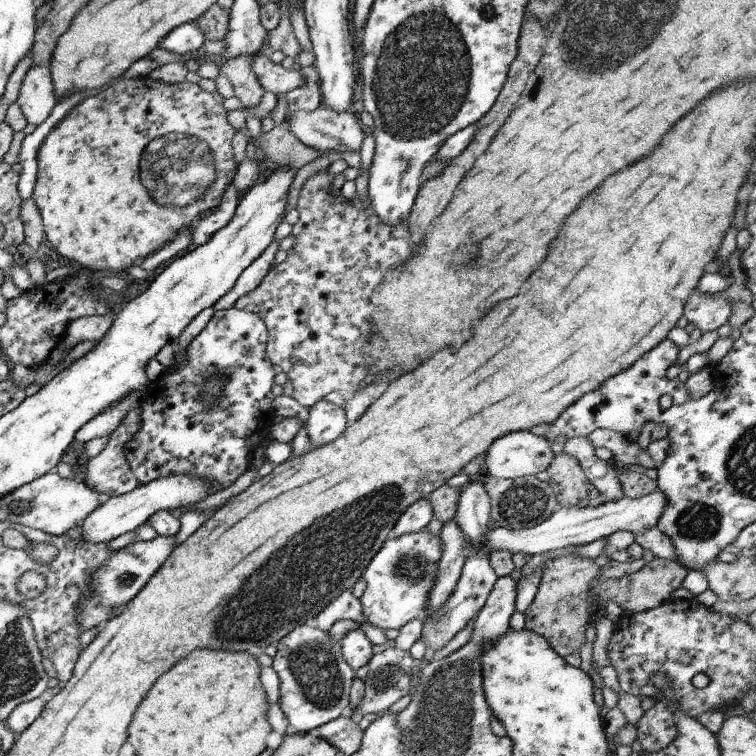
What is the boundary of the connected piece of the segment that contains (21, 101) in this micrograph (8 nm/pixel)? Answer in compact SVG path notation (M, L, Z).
M48 66L30 67L21 80L15 102L26 124L37 127L45 120L56 102Z

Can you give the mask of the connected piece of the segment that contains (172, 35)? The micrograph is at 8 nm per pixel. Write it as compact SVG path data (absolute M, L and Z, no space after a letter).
M197 20L187 22L173 28L171 32L165 34L157 47L167 50L171 54L183 55L186 52L194 52L201 50L205 36L199 30Z

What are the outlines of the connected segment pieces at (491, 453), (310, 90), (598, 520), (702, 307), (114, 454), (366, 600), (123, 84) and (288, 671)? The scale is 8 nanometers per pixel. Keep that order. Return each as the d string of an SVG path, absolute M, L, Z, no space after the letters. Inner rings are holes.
M528 431L511 432L489 444L486 475L501 479L525 478L547 470L554 454L550 444Z
M313 65L303 66L301 70L304 72L305 78L307 78L307 80L305 80L307 84L305 84L305 86L301 84L299 88L293 88L293 91L289 90L289 92L284 95L287 106L285 118L287 118L287 114L293 114L293 112L297 112L297 110L311 112L322 103L318 76L313 69Z
M656 489L647 495L628 498L622 497L619 500L611 500L599 504L599 506L569 506L559 507L544 522L537 524L531 529L508 530L502 527L489 529L489 534L483 536L483 546L489 555L493 550L507 550L511 555L523 552L533 556L543 554L549 550L563 548L569 545L582 545L595 541L601 537L607 537L617 530L640 534L643 530L656 527L657 520L667 504L667 498L663 492Z
M695 289L683 304L682 315L701 332L712 331L727 323L731 314L729 300L723 294L701 294Z
M139 408L129 409L112 432L106 447L81 467L85 485L109 497L129 492L137 486L136 478L124 459L124 442L131 438L139 425Z
M427 528L416 533L385 539L381 548L369 561L362 576L365 588L360 601L362 615L371 626L381 630L399 628L408 620L423 620L424 606L429 598L429 588L437 576L437 562L441 558L439 537L431 535Z
M144 76L125 80L117 80L113 86L105 86L101 92L88 94L76 106L70 109L65 118L59 120L54 129L46 136L36 155L36 177L31 193L35 206L41 216L45 240L49 241L54 252L65 256L72 264L89 268L101 275L124 276L125 269L132 265L137 256L146 258L168 244L179 230L193 224L197 216L206 209L212 209L219 204L222 194L227 193L225 187L232 182L236 165L233 159L231 139L235 134L233 126L227 122L227 110L222 105L223 98L217 92L204 92L191 82L165 84Z
M303 623L276 643L277 652L271 668L279 680L278 706L291 734L313 732L320 725L345 715L349 706L349 688L355 675L342 658L337 642L329 633Z

